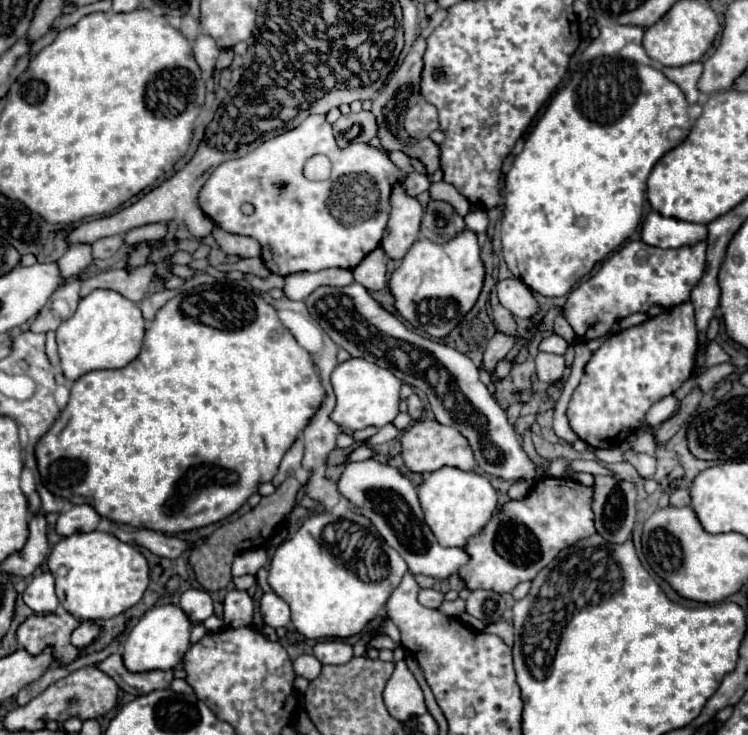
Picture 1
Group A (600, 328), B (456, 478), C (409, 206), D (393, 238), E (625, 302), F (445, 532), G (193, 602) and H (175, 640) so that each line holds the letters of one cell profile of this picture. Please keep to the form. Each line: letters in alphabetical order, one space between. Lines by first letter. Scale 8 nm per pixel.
A E
B F
C D
G
H

